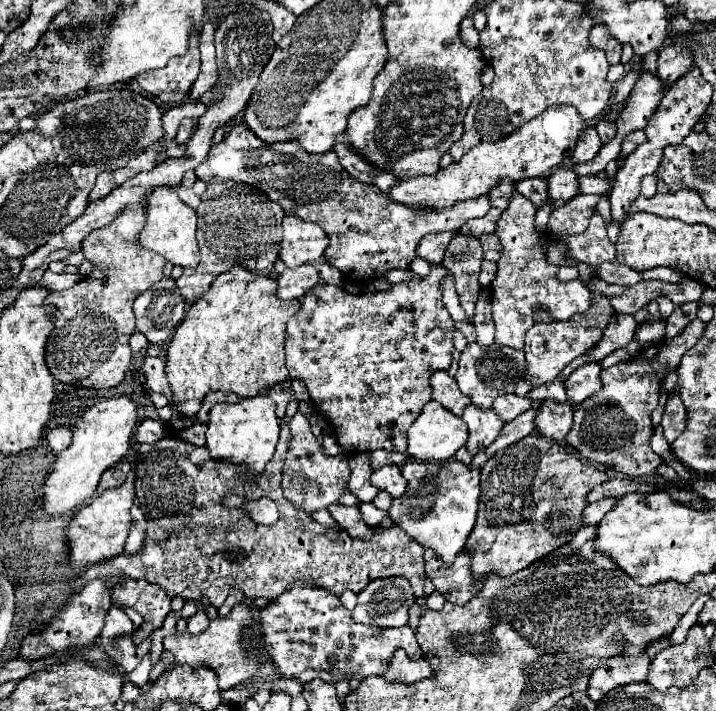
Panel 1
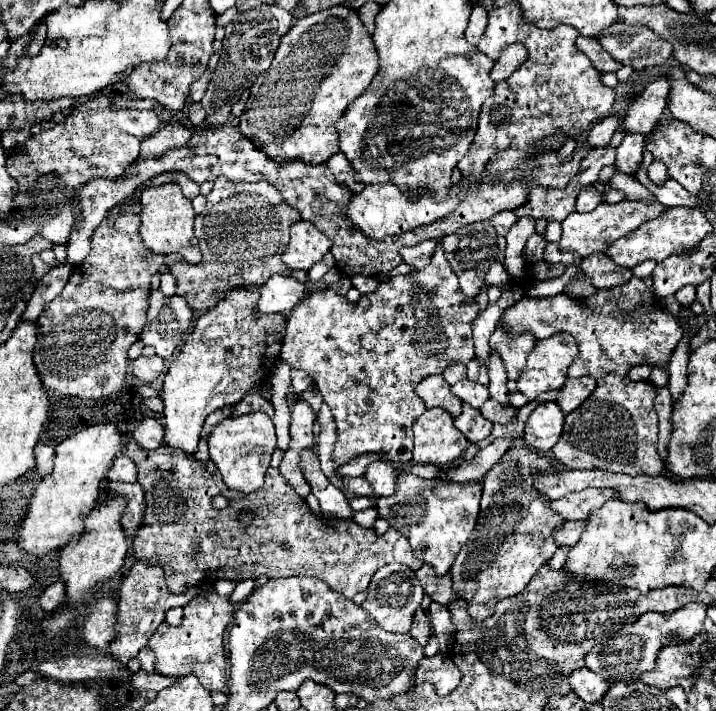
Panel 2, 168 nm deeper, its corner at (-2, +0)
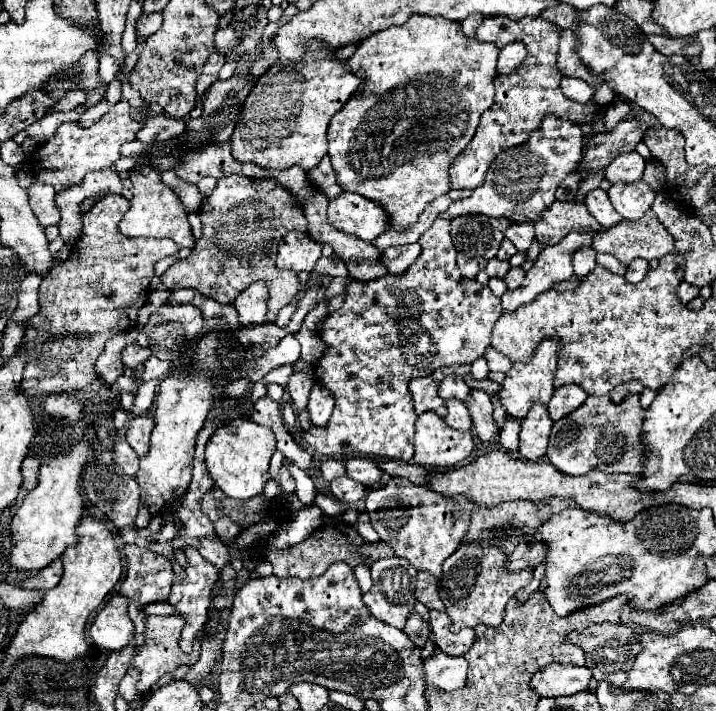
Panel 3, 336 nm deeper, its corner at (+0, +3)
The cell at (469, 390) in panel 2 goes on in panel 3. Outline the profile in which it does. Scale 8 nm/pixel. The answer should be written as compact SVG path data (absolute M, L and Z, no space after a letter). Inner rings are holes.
M446 376L442 382L440 382L440 388L438 388L438 394L444 398L444 400L462 400L466 402L470 398L470 386L462 380L462 378L456 378L456 376Z

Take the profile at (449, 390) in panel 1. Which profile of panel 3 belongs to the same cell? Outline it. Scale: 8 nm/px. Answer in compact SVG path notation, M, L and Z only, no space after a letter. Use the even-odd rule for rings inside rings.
M424 376L424 378L414 378L410 380L410 394L414 400L414 410L416 414L422 412L436 412L438 416L446 416L446 400L442 400L438 396L438 380L434 380L432 376Z

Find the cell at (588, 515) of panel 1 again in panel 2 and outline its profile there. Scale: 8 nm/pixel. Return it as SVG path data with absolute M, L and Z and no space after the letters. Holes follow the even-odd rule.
M568 521L562 525L562 529L554 531L554 541L558 547L572 547L580 535L582 535L582 527L584 521Z

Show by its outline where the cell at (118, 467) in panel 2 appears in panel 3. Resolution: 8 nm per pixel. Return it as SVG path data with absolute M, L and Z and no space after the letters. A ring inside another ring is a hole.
M120 440L114 446L114 464L118 468L122 468L124 474L136 476L136 472L138 472L138 456L134 454L134 450L130 448L130 444L126 440Z

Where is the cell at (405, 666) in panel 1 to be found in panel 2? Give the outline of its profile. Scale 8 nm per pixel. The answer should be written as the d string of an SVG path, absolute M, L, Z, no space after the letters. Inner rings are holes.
M436 653L434 657L424 657L424 659L420 661L420 667L418 667L418 671L416 671L416 685L424 683L424 681L432 683L438 695L448 695L448 693L452 693L452 691L460 685L460 671L456 669L452 657L448 657L446 653Z

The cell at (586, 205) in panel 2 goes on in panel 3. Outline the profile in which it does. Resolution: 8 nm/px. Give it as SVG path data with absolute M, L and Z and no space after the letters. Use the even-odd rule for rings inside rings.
M602 188L590 190L584 198L584 204L586 204L588 212L602 224L602 228L612 228L622 220L622 216L612 208L608 194Z

